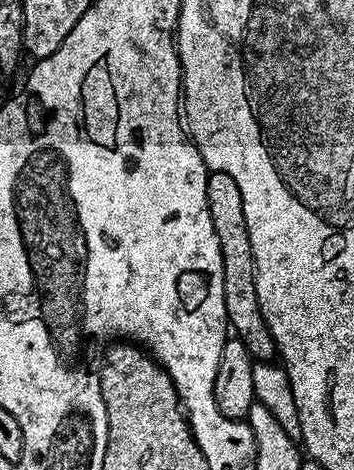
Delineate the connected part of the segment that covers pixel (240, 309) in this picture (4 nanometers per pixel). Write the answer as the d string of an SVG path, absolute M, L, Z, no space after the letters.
M211 172L207 177L207 201L213 218L213 230L217 230L217 242L221 246L221 266L225 286L225 310L228 325L234 335L245 342L252 360L274 361L277 356L275 340L267 329L265 318L259 309L259 295L255 281L255 259L249 240L251 231L245 226L245 206L237 182L224 172Z

